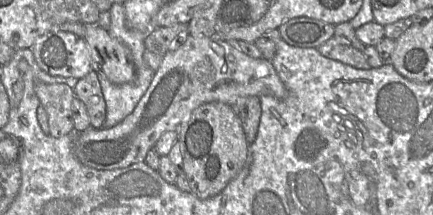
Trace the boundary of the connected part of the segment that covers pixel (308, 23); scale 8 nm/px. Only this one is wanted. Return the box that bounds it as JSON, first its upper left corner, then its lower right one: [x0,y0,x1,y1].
[278,18,335,48]

